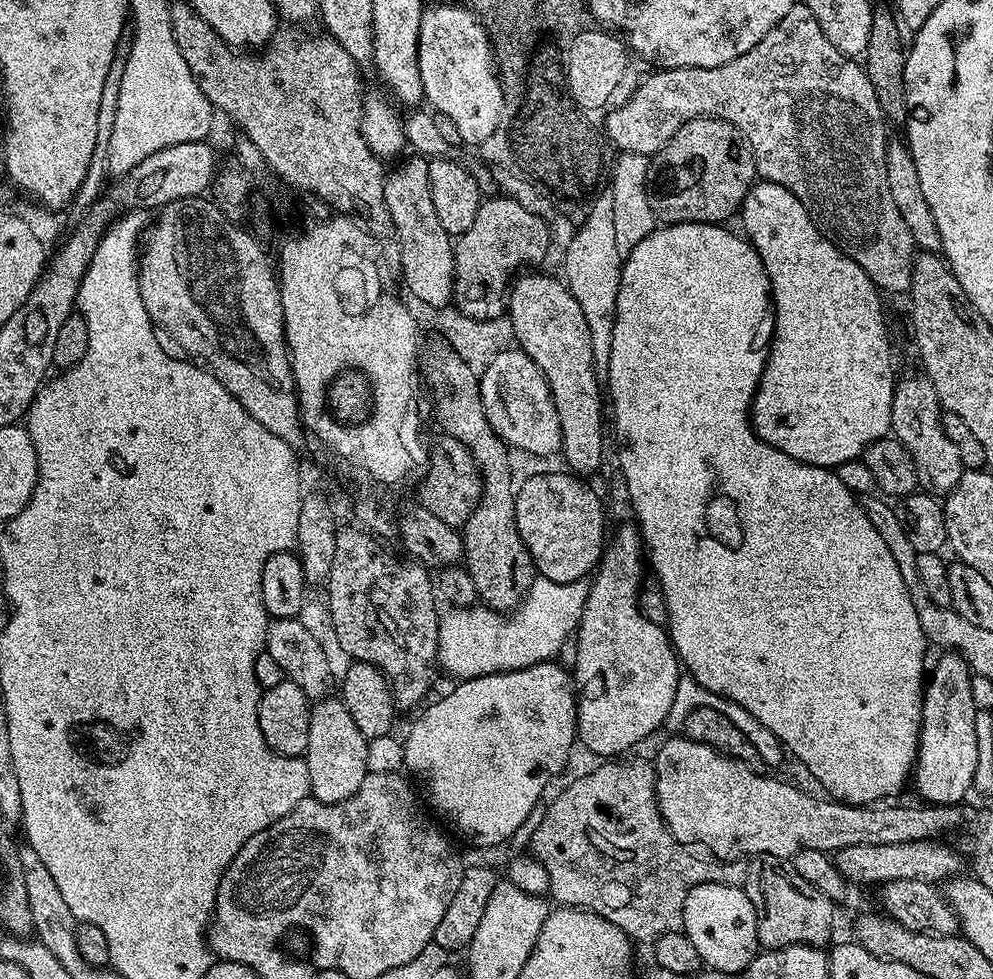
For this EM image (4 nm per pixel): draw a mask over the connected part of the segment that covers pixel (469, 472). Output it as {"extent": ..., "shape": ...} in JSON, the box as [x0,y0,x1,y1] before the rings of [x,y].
{"extent":[418,434,484,530],"shape":[[[443,434],[437,436],[437,440],[430,444],[426,452],[424,481],[420,484],[418,502],[426,506],[426,510],[430,510],[434,518],[442,518],[446,526],[460,530],[470,518],[470,514],[474,514],[474,510],[480,505],[484,483],[480,477],[478,462],[472,457],[470,450],[466,450],[466,446],[458,442],[458,438]]]}

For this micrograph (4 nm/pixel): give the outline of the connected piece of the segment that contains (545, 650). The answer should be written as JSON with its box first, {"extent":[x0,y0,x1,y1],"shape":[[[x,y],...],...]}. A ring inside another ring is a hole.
{"extent":[436,575,591,681],"shape":[[[537,575],[530,590],[524,596],[520,607],[511,614],[495,612],[487,606],[470,608],[449,607],[440,618],[438,630],[438,650],[436,658],[441,669],[456,676],[457,681],[476,679],[484,675],[498,675],[499,672],[520,671],[538,663],[555,661],[564,643],[580,626],[582,610],[586,606],[586,598],[590,594],[591,579],[585,578],[574,582],[550,582],[550,578]]]}

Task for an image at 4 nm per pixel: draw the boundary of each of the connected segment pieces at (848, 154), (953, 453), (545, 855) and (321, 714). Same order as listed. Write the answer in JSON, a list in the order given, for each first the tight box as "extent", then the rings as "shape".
[{"extent":[606,2,918,293],"shape":[[[803,2],[793,3],[790,14],[786,14],[786,18],[782,18],[782,22],[778,22],[778,26],[774,26],[774,30],[770,30],[770,34],[766,34],[766,38],[762,38],[762,42],[758,42],[758,46],[754,46],[754,50],[746,50],[746,54],[734,58],[734,62],[726,62],[722,66],[714,66],[713,68],[652,70],[652,73],[633,90],[632,97],[625,104],[614,108],[607,113],[609,116],[606,133],[609,140],[621,153],[633,152],[647,157],[651,157],[653,152],[666,146],[666,142],[670,142],[670,138],[674,138],[676,131],[694,118],[713,116],[719,120],[730,122],[748,141],[752,157],[756,159],[756,171],[759,179],[769,180],[778,186],[786,186],[786,190],[790,190],[790,194],[794,194],[794,198],[798,198],[798,202],[802,202],[802,206],[806,206],[810,218],[816,223],[820,233],[847,254],[850,259],[858,262],[858,266],[862,266],[862,270],[866,270],[866,274],[875,282],[881,293],[907,293],[911,289],[912,261],[916,259],[918,249],[914,238],[910,238],[910,229],[906,227],[906,222],[902,222],[902,214],[898,214],[889,188],[886,187],[886,146],[890,136],[889,133],[884,133],[886,117],[882,106],[878,106],[878,94],[874,94],[874,86],[863,67],[853,57],[843,56],[841,52],[834,50],[834,46],[830,46],[830,38],[826,38],[826,34],[822,34],[822,26],[818,26],[818,18],[814,18],[814,14],[810,14],[810,10]]]},{"extent":[891,374,965,498],"shape":[[[923,374],[917,376],[900,376],[892,395],[892,426],[891,435],[914,458],[914,466],[918,470],[918,482],[925,493],[936,498],[947,497],[956,489],[956,483],[965,472],[962,458],[958,458],[958,450],[946,438],[946,430],[940,421],[942,409],[940,399],[934,386]]]},{"extent":[530,759,748,942],"shape":[[[651,759],[632,760],[629,764],[620,764],[624,762],[612,762],[609,768],[604,768],[601,772],[596,772],[593,776],[584,776],[581,780],[576,780],[573,784],[568,784],[552,800],[549,808],[543,809],[544,819],[538,826],[530,839],[532,845],[531,853],[546,868],[546,874],[549,875],[549,893],[551,899],[557,905],[567,906],[569,908],[583,908],[585,912],[596,912],[602,918],[614,922],[633,942],[639,940],[648,940],[654,942],[662,934],[681,931],[684,927],[684,907],[686,906],[686,894],[694,890],[694,886],[699,884],[729,884],[735,888],[743,888],[748,877],[748,865],[743,859],[733,858],[727,862],[713,862],[711,859],[699,860],[685,845],[679,840],[675,840],[668,827],[664,825],[664,820],[660,817],[660,808],[656,804],[656,765]]]},{"extent":[302,698,369,804],"shape":[[[340,698],[332,699],[317,699],[311,705],[309,714],[309,744],[302,755],[302,759],[306,762],[308,773],[310,774],[311,799],[318,802],[326,802],[327,804],[346,802],[346,798],[350,798],[358,790],[358,786],[362,786],[362,778],[366,778],[369,774],[367,766],[369,739],[364,737],[362,732],[358,730],[357,723],[351,718],[350,711],[347,710],[343,700]]]}]

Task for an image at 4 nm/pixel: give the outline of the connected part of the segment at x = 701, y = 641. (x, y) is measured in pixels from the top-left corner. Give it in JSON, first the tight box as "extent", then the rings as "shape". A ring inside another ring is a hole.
{"extent":[606,224,926,806],"shape":[[[718,224],[656,226],[653,232],[643,238],[642,242],[630,251],[629,256],[622,260],[618,302],[616,303],[616,321],[614,322],[614,342],[610,342],[610,366],[606,381],[607,395],[608,392],[612,395],[610,416],[611,419],[612,416],[616,419],[616,432],[620,435],[621,442],[624,443],[624,449],[620,452],[620,472],[624,475],[625,486],[628,487],[628,500],[632,503],[633,514],[636,515],[634,517],[635,523],[644,538],[644,546],[650,557],[651,571],[652,568],[656,571],[657,582],[655,583],[661,594],[665,596],[666,610],[668,611],[666,631],[687,675],[693,676],[706,690],[724,696],[738,706],[742,706],[742,710],[754,714],[754,718],[758,718],[758,722],[762,722],[762,726],[766,726],[766,730],[774,733],[791,755],[792,752],[796,755],[797,762],[804,764],[805,770],[829,792],[825,793],[831,799],[857,806],[872,806],[877,802],[887,801],[884,800],[887,796],[894,795],[907,780],[909,783],[914,772],[916,751],[920,741],[920,719],[922,718],[922,702],[924,701],[924,685],[926,683],[926,664],[924,668],[926,641],[922,626],[918,626],[918,614],[914,602],[910,602],[910,590],[906,590],[906,582],[902,582],[902,573],[898,571],[898,565],[894,563],[894,558],[890,555],[890,550],[886,547],[886,541],[882,539],[882,534],[878,534],[878,530],[874,530],[874,522],[870,522],[870,518],[864,513],[863,503],[858,499],[856,493],[846,490],[846,486],[842,486],[842,481],[838,479],[833,469],[819,468],[813,464],[802,462],[798,458],[790,458],[790,454],[782,454],[782,450],[762,442],[762,438],[758,438],[758,434],[752,429],[752,400],[756,396],[764,367],[768,361],[768,345],[772,342],[772,331],[776,321],[776,309],[772,307],[771,291],[768,275],[762,266],[762,258],[758,258],[758,254],[743,235],[737,234],[735,236],[728,226]]]}

